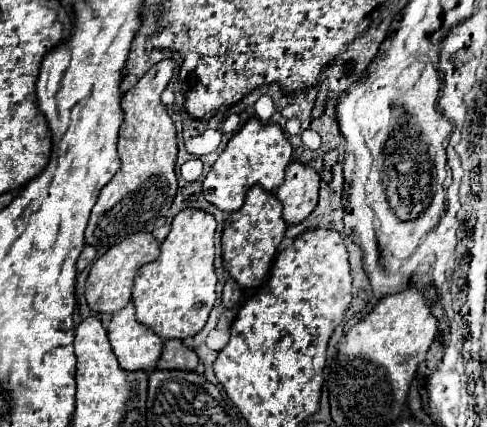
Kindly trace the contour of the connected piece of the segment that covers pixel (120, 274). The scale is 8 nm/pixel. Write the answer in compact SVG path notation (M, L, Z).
M135 233L133 237L123 239L121 243L113 245L103 257L99 257L91 265L91 271L85 283L85 299L91 311L113 315L119 309L123 309L131 301L131 287L137 271L159 257L159 247L161 243L151 233Z

